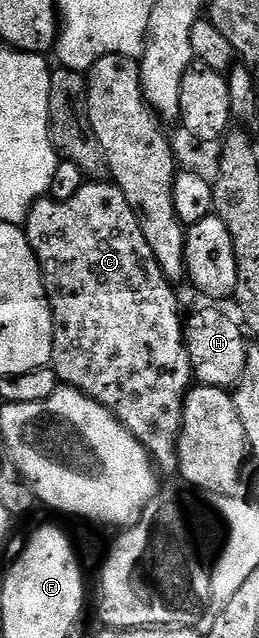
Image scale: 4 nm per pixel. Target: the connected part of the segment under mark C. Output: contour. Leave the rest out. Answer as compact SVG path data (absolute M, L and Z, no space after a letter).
M87 182L75 194L75 198L54 200L46 198L37 200L24 222L25 236L31 242L33 253L41 267L41 277L45 283L45 293L53 311L53 358L51 367L62 385L78 388L85 396L99 402L109 412L112 412L125 429L141 443L158 469L162 473L178 467L175 449L177 437L181 435L181 415L185 405L185 393L191 387L193 367L185 349L185 333L183 331L183 315L177 309L177 296L173 293L174 285L163 273L151 246L147 246L147 238L143 238L143 230L139 226L139 218L127 202L123 190L119 190L112 182Z

